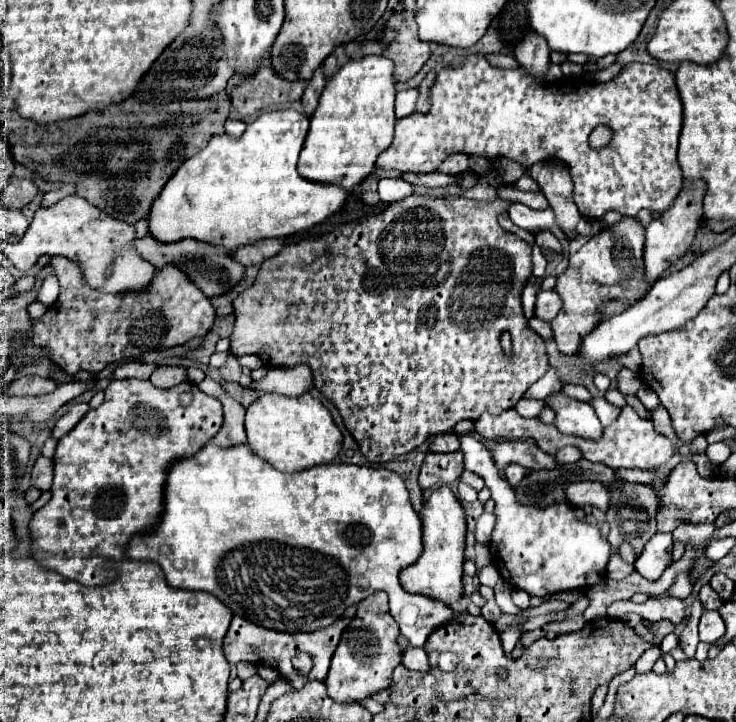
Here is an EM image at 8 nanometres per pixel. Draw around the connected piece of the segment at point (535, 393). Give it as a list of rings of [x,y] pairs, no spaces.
[[[550,368],[538,382],[534,382],[534,384],[526,390],[524,398],[534,398],[534,400],[546,398],[546,396],[550,396],[550,394],[560,392],[562,386],[564,386],[564,382],[562,382],[562,378],[558,376],[558,370],[556,370],[556,368]]]

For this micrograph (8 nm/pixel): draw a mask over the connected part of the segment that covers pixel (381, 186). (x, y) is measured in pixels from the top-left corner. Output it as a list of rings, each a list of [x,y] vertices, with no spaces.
[[[382,178],[378,182],[378,194],[380,194],[380,200],[382,202],[396,202],[396,200],[402,200],[404,196],[410,196],[414,190],[412,190],[412,184],[408,184],[406,180],[402,178]]]

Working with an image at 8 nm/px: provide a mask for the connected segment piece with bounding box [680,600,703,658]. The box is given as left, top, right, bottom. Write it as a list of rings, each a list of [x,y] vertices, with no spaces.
[[[696,600],[690,610],[688,622],[686,622],[686,628],[680,636],[680,648],[684,650],[684,654],[688,658],[694,658],[696,654],[696,646],[698,646],[698,624],[699,619],[703,612],[703,606],[699,600]]]

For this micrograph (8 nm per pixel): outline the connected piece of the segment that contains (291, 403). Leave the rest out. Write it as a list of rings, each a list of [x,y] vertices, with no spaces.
[[[308,392],[302,396],[262,394],[246,410],[246,434],[250,448],[282,472],[298,472],[314,464],[332,462],[342,448],[342,432],[328,408]]]

